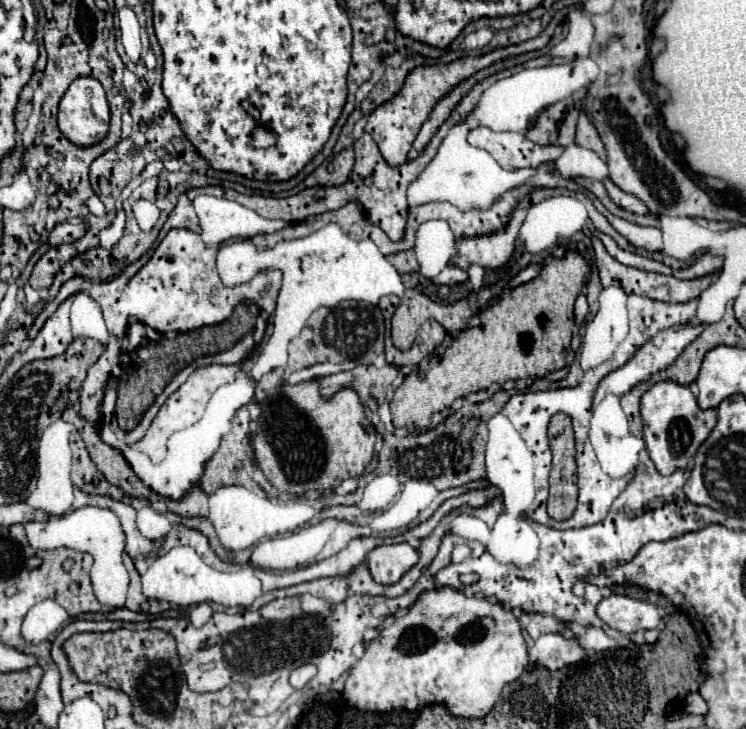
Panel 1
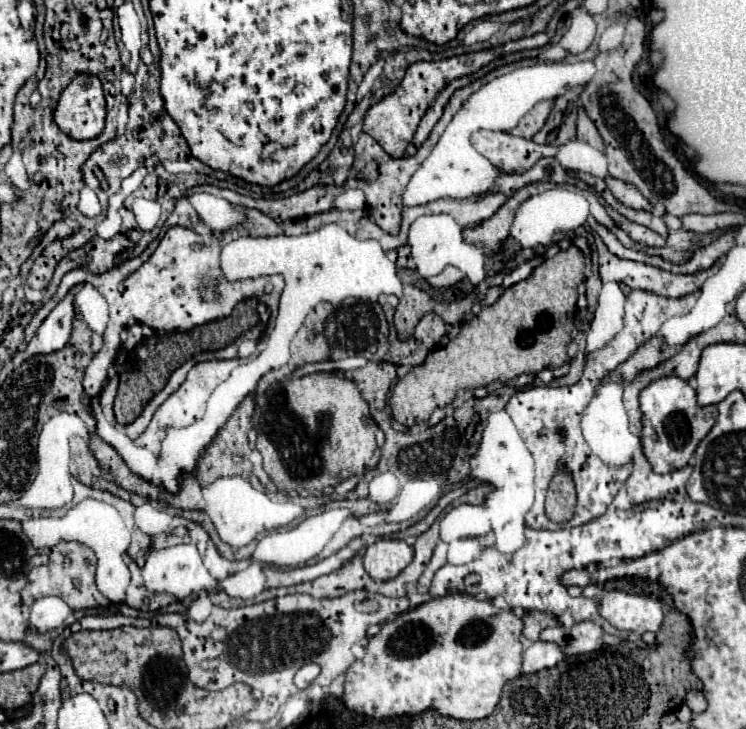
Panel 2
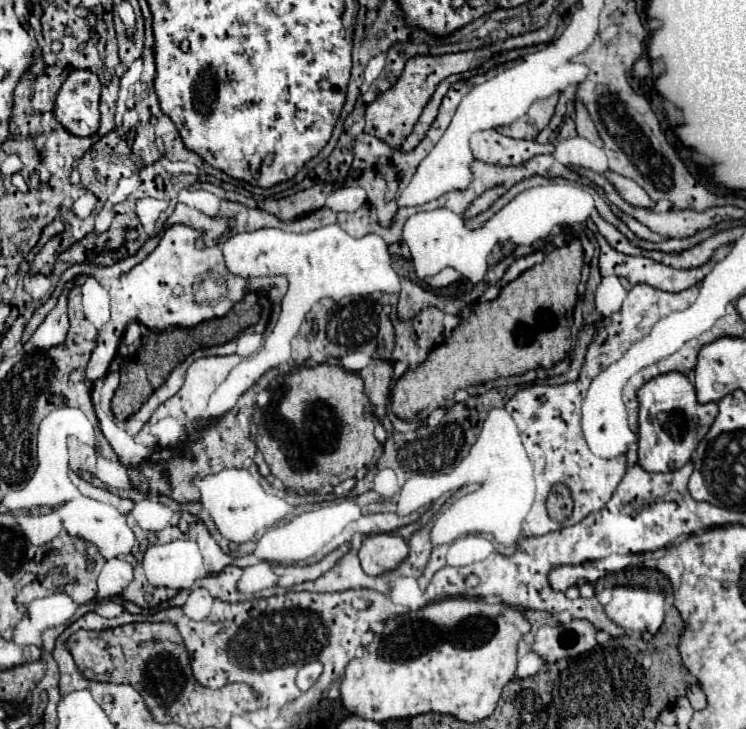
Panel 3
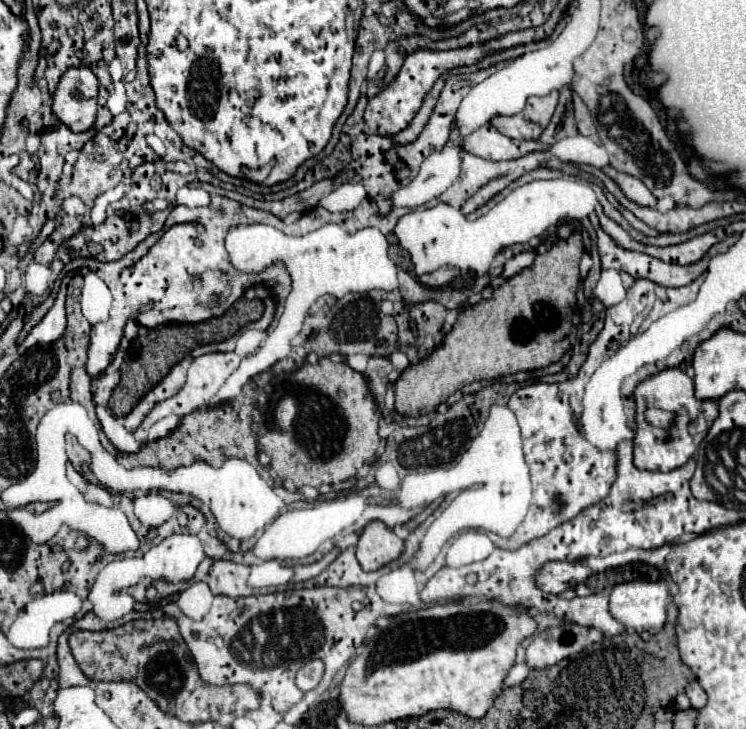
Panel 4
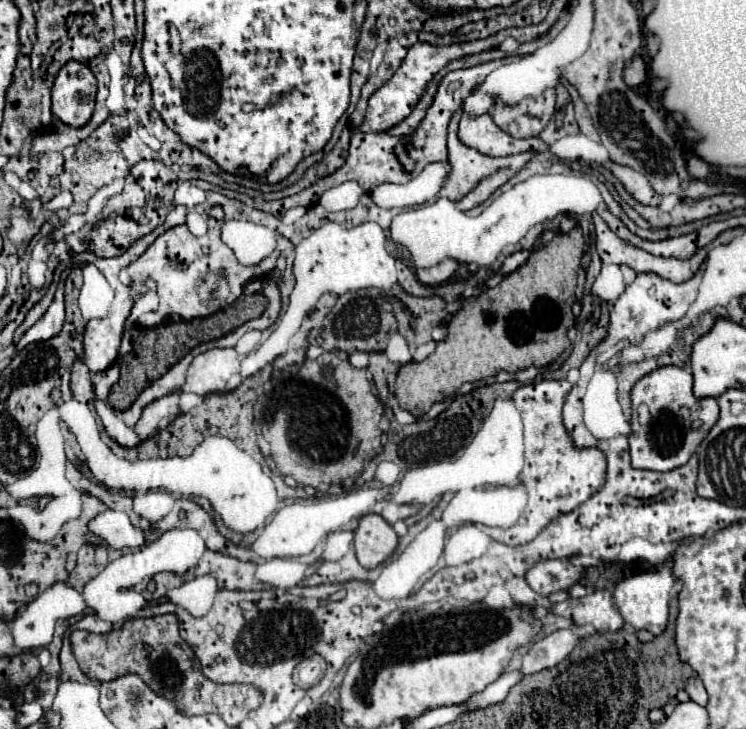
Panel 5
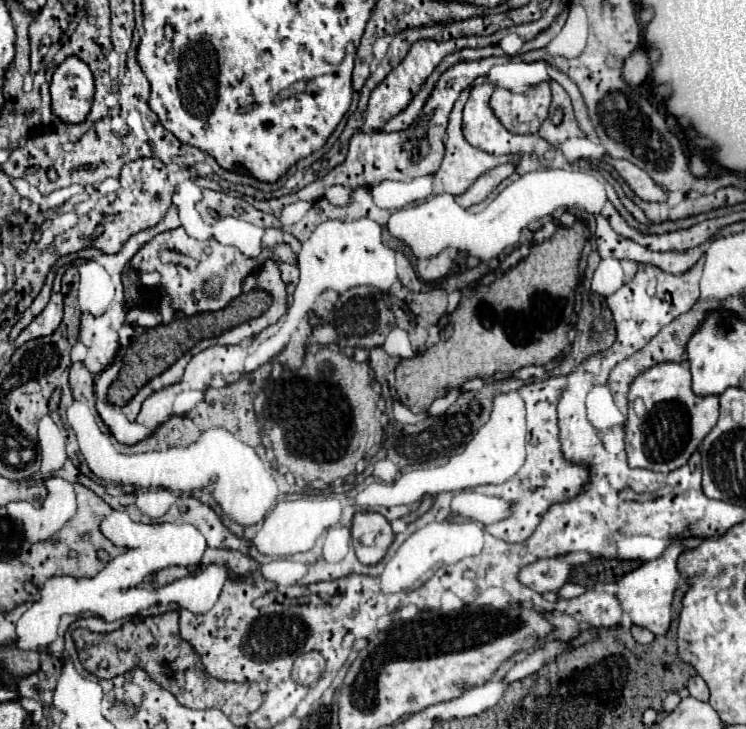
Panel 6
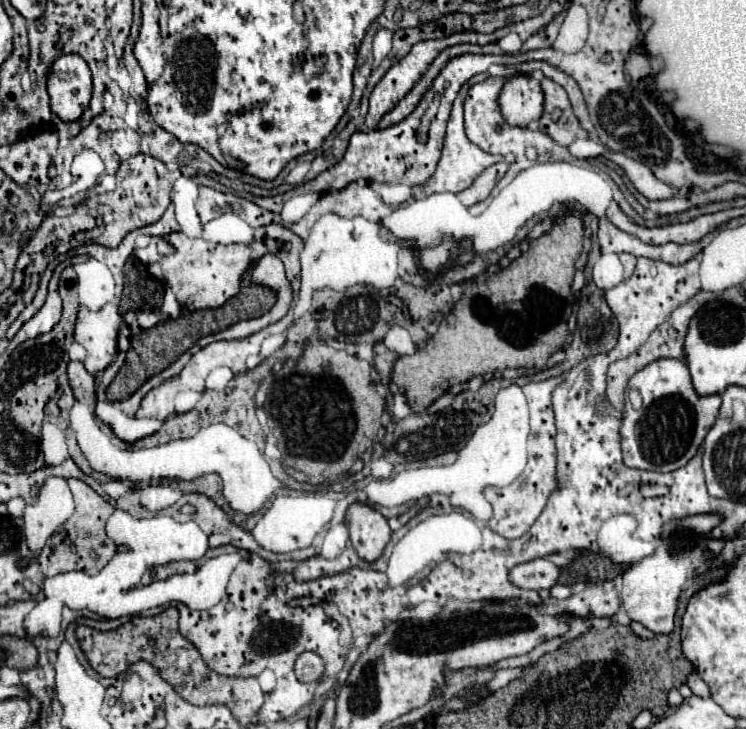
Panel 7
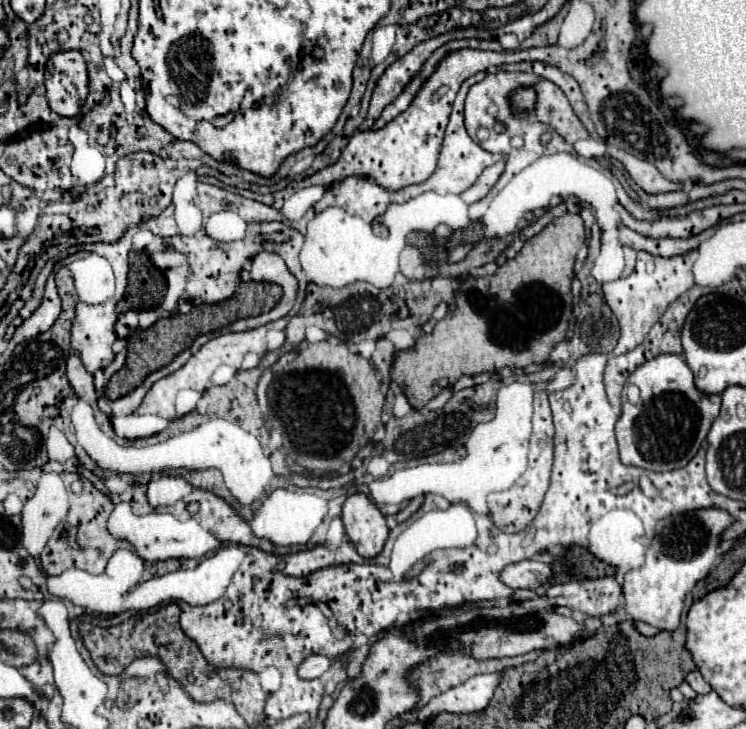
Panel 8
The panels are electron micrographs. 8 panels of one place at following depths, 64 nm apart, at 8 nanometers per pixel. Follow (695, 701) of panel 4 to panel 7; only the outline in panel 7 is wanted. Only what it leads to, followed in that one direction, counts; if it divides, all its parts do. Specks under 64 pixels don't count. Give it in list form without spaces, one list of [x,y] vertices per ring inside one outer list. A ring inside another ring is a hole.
[[[692,672],[690,676],[688,676],[688,682],[686,682],[688,686],[690,686],[690,690],[696,694],[696,696],[700,696],[700,698],[710,698],[710,688],[708,688],[708,684],[696,674],[696,672]]]

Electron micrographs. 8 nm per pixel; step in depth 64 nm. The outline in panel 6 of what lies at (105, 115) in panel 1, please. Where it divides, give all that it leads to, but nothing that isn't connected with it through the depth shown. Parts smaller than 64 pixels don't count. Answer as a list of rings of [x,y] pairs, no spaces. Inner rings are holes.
[[[70,56],[64,60],[52,78],[52,112],[66,124],[80,124],[86,120],[94,100],[94,76],[82,60]]]

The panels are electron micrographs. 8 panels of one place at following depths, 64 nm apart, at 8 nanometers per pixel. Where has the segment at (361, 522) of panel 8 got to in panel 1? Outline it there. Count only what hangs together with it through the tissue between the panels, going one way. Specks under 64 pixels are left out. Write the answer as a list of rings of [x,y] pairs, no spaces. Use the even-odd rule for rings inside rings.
[[[410,544],[378,546],[368,554],[368,568],[378,584],[396,584],[418,562],[418,550]]]

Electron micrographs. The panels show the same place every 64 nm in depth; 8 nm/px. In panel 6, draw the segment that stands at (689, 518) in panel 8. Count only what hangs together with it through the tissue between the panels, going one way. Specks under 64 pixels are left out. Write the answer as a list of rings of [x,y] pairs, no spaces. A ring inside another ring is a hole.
[[[670,544],[666,548],[666,552],[650,562],[644,562],[640,568],[636,568],[634,572],[626,574],[620,582],[618,582],[618,592],[616,598],[622,604],[622,610],[630,616],[632,624],[648,628],[650,632],[654,632],[656,636],[666,634],[668,626],[670,626],[670,608],[672,608],[672,596],[674,590],[680,582],[680,572],[676,570],[676,560],[678,556],[686,550],[686,546],[682,544]]]

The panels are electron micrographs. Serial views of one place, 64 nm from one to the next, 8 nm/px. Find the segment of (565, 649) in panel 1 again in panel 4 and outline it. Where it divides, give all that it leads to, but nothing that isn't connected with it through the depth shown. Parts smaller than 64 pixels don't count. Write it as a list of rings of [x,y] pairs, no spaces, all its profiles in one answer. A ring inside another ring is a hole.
[[[526,662],[516,664],[516,666],[510,670],[510,674],[508,674],[508,678],[506,678],[504,686],[514,686],[514,684],[524,682],[524,680],[526,680],[526,676],[528,676],[530,672],[532,672],[532,668],[528,668],[528,664],[526,664]]]

